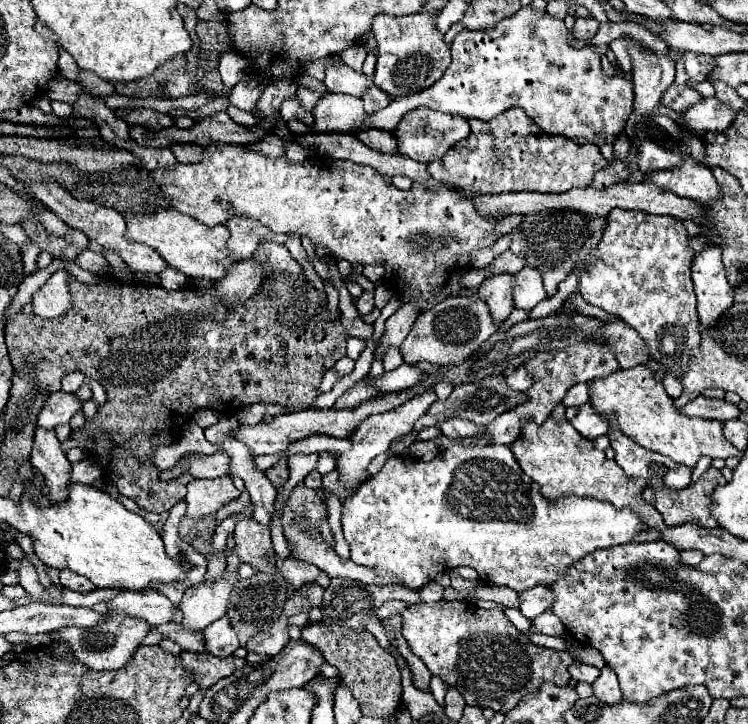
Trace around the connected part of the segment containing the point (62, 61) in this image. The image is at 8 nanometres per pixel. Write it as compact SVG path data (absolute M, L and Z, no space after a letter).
M59 48L59 72L69 80L77 80L77 74L79 74L77 62L63 48Z

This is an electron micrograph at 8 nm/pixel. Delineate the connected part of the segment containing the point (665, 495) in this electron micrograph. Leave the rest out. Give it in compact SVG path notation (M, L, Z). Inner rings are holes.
M709 466L707 472L695 484L689 484L685 490L649 488L649 486L645 486L643 498L661 512L661 516L663 516L663 520L665 520L667 526L679 526L679 524L685 524L687 520L697 520L701 528L717 528L719 524L717 524L717 520L711 514L711 496L713 496L713 492L715 492L715 488L719 484L725 484L723 474L717 468Z

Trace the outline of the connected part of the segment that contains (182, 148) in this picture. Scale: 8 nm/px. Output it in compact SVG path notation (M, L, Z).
M173 144L171 152L175 154L177 162L181 162L181 164L199 162L205 156L205 148L197 146L197 144Z

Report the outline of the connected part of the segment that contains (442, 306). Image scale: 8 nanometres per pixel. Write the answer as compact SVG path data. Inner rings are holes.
M449 296L439 302L433 310L419 314L413 330L401 344L401 354L407 364L417 362L433 362L433 364L461 364L465 362L491 334L499 330L499 322L495 324L489 314L487 304L479 296Z

